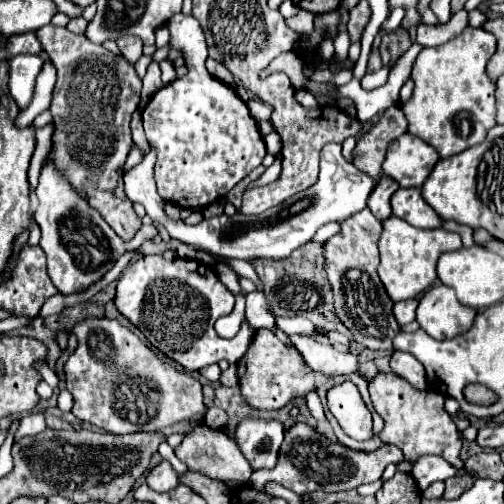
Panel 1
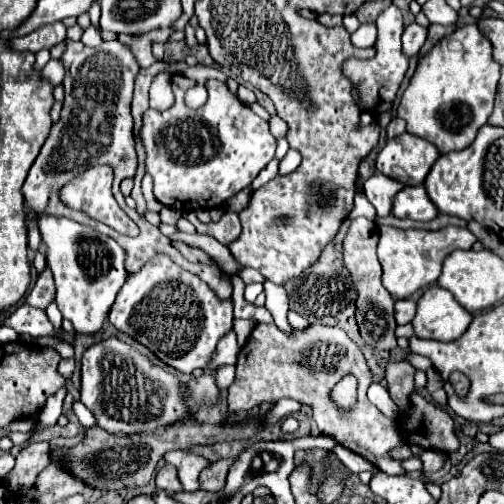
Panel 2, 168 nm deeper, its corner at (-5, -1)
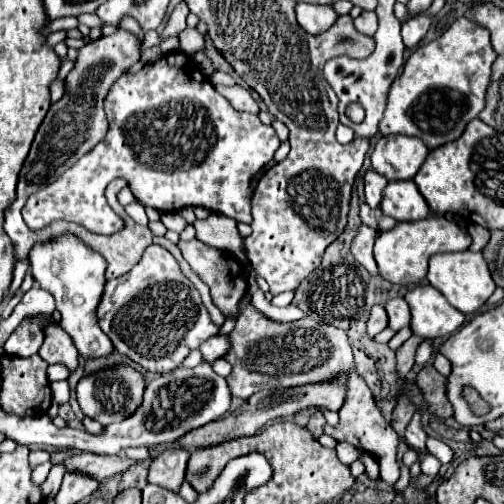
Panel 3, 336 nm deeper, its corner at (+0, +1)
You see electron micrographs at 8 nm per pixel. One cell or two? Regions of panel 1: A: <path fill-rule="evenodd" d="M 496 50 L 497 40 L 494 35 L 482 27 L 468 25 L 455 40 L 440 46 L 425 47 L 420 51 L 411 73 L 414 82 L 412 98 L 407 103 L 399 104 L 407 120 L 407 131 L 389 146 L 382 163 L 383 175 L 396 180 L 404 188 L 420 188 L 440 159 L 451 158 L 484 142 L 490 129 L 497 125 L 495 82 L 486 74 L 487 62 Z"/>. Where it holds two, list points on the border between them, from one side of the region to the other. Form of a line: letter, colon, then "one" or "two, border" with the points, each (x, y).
A: two, border (406, 131), (430, 144), (441, 158)

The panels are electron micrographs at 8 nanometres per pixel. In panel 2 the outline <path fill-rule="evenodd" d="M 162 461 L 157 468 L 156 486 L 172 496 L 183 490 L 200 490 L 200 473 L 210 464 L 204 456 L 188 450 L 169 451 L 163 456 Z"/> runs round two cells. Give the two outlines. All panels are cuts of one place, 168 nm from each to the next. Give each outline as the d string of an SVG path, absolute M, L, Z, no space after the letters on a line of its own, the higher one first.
M188 450L169 451L163 456L162 461L175 466L182 487L187 492L200 490L200 473L210 464L204 456Z
M163 462L157 469L155 482L158 489L164 489L172 496L184 490L178 477L178 470L174 465Z

